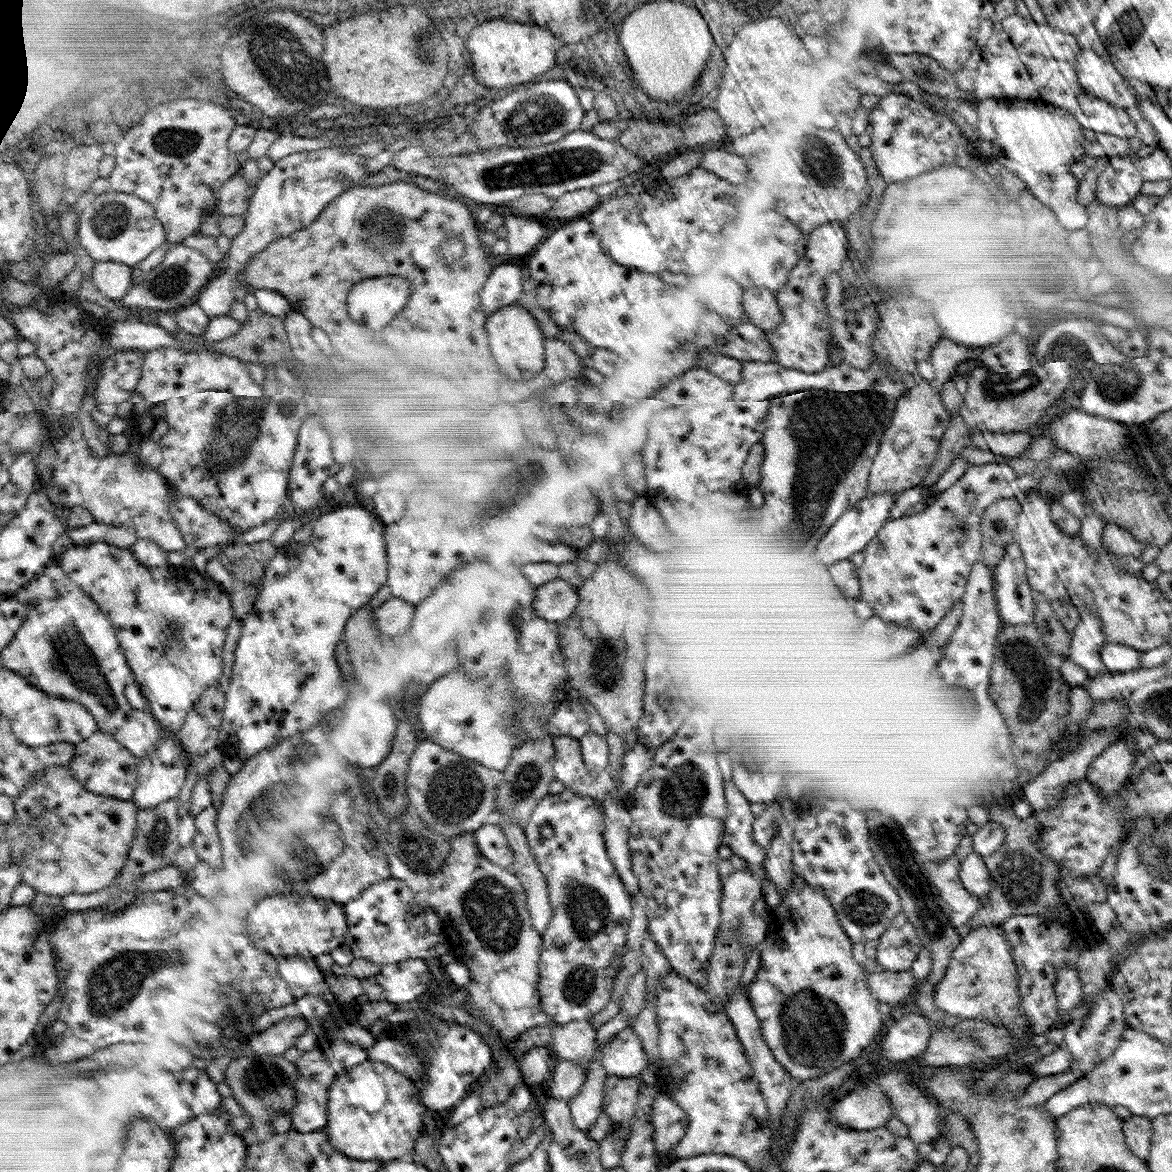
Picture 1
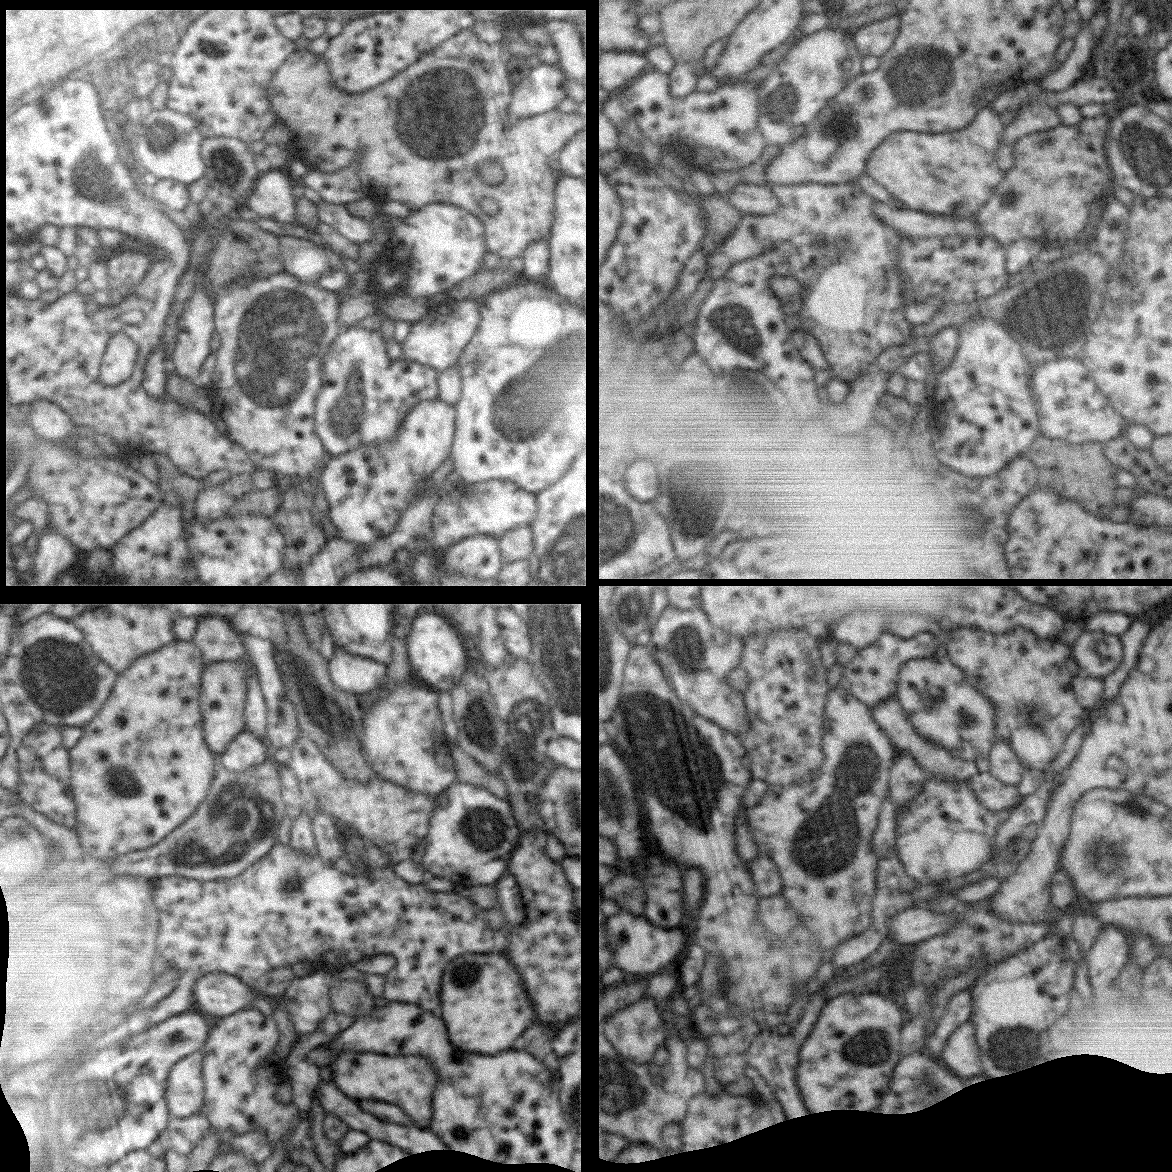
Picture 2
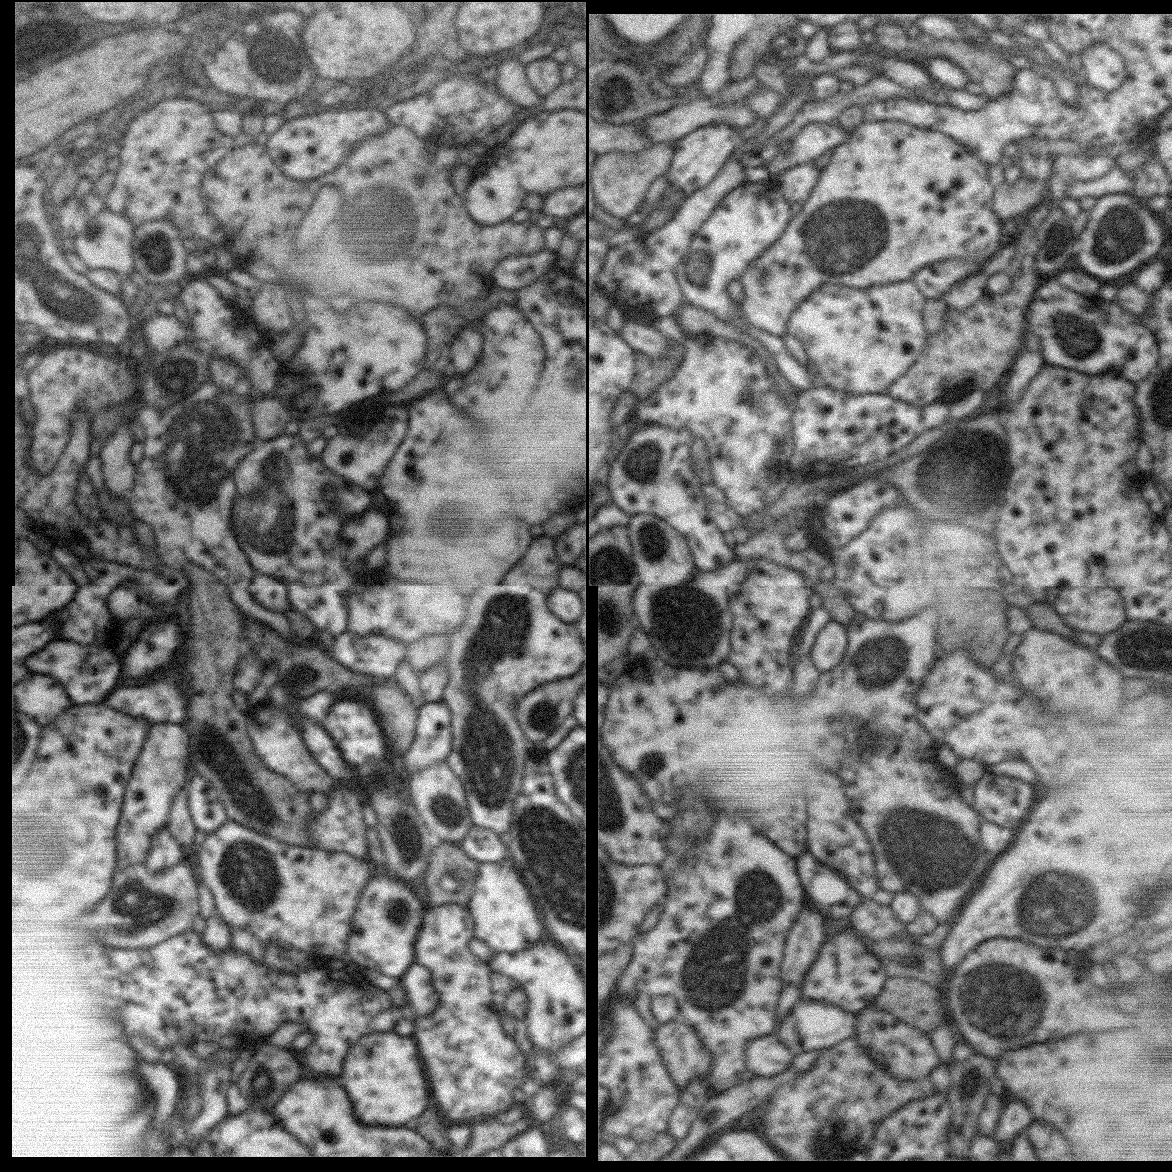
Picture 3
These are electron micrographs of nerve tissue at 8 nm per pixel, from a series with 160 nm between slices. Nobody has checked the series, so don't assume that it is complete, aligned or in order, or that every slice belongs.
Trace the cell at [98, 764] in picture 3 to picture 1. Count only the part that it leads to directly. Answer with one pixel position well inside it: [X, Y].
[66, 840]

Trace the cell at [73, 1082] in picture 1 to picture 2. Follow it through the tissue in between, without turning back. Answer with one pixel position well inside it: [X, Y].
[248, 1089]

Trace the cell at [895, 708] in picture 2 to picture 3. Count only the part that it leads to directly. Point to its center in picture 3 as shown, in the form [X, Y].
[829, 891]

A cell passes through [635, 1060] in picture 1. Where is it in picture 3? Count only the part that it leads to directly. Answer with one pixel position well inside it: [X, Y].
[685, 1057]

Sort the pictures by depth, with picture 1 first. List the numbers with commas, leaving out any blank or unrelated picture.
1, 2, 3

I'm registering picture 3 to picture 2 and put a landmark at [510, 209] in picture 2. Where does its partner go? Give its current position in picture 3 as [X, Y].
[445, 319]

